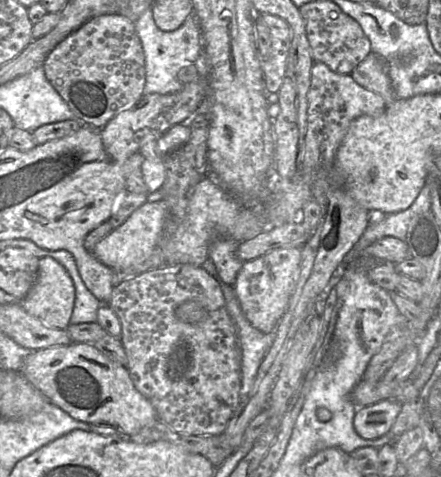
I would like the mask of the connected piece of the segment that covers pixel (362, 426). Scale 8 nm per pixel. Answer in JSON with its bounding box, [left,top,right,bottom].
[353,399,402,440]

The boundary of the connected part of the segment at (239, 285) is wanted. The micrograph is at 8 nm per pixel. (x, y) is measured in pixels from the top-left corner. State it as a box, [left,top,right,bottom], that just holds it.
[233,247,301,334]

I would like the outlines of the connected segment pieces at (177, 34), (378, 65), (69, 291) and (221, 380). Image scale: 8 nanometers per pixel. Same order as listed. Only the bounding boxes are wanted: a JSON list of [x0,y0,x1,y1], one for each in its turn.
[[135,6,201,94],[350,52,397,106],[21,257,75,330],[103,265,241,436]]

